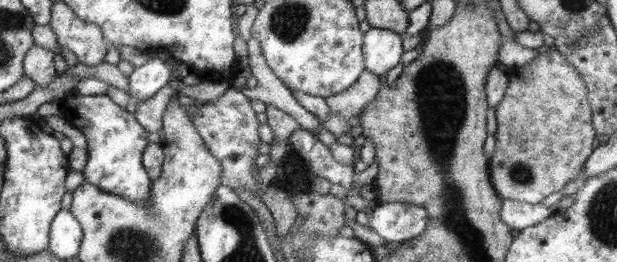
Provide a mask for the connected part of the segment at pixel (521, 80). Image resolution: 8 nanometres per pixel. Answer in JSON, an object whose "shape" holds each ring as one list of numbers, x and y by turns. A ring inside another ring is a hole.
{"shape":[[557,50,540,53,523,67,515,69,508,78,503,99,494,110,497,119,495,152,488,165,491,182,504,199,523,201,531,206,539,203,545,196,561,190,567,181,574,179,580,173,583,162,592,154,595,134,585,84,566,56]]}

